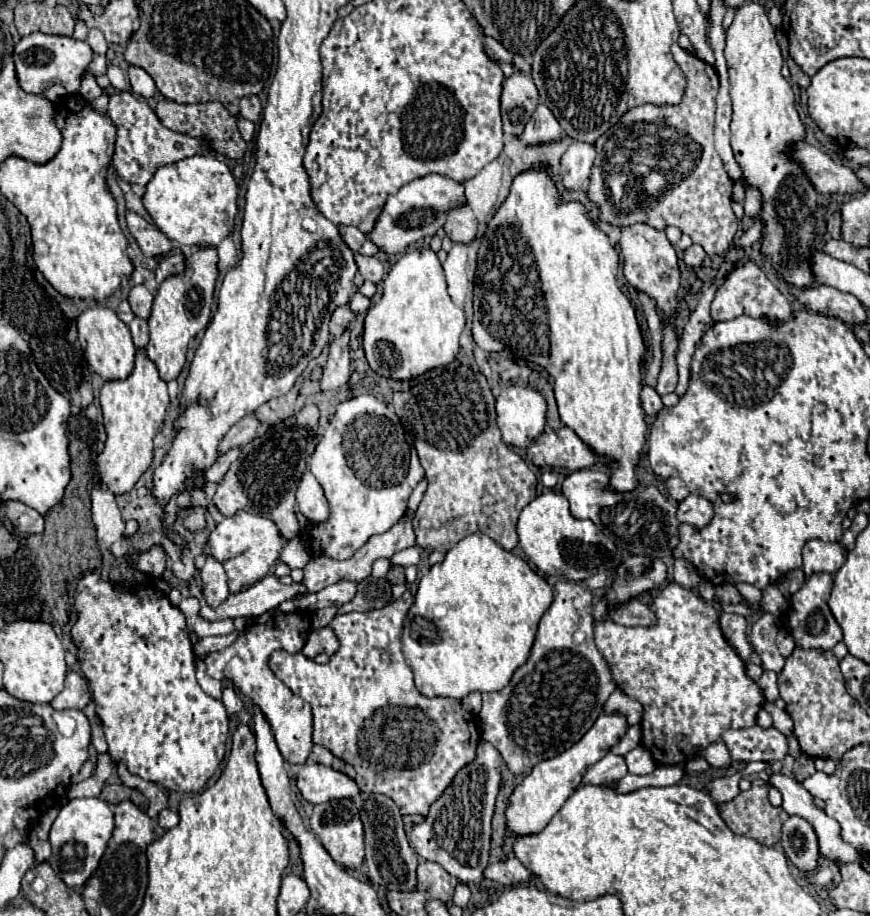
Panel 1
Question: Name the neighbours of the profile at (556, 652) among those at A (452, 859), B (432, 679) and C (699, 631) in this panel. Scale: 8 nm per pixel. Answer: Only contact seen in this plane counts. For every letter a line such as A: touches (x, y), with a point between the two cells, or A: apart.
A: touches (496, 750)
B: touches (530, 649)
C: touches (603, 657)

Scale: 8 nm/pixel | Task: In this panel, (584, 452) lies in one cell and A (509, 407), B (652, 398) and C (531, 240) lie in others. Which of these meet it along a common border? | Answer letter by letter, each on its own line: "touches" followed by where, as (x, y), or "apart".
A: touches (535, 438)
B: apart
C: touches (582, 441)

